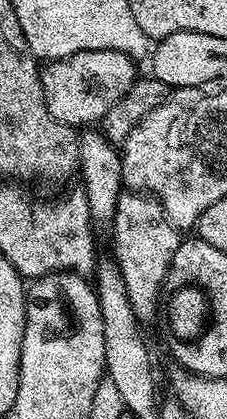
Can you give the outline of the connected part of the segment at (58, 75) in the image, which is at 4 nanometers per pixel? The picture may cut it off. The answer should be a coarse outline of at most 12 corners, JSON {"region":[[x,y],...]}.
{"region":[[81,51],[40,74],[52,117],[101,124],[139,78],[122,51]]}

